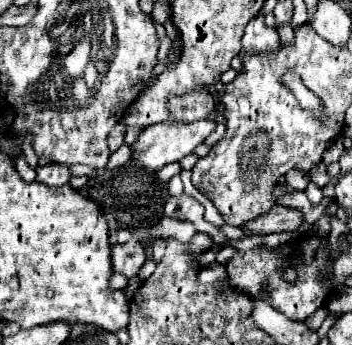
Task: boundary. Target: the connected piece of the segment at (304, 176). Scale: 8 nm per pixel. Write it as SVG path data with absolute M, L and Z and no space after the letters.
M288 171L286 183L290 185L290 189L300 189L300 191L304 191L304 189L308 187L308 183L310 183L310 175L308 175L306 171L300 171L300 173Z

